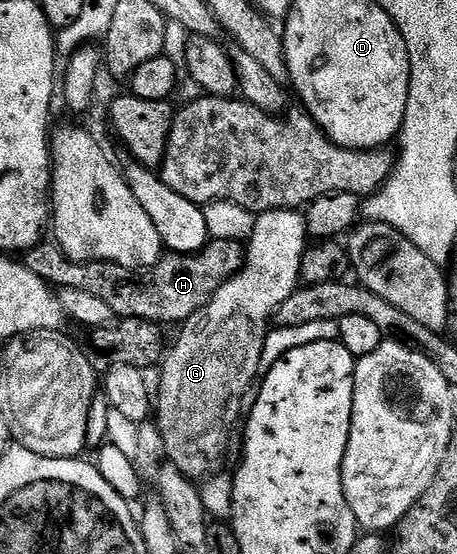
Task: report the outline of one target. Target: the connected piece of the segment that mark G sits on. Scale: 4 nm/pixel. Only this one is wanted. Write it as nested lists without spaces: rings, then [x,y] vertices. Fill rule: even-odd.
[[[293,208],[293,209],[290,209],[290,210],[267,210],[266,213],[259,215],[259,217],[256,218],[256,227],[253,230],[251,237],[248,238],[247,242],[246,242],[246,257],[245,257],[245,259],[242,263],[242,268],[240,269],[240,271],[238,271],[238,273],[236,273],[235,276],[228,279],[227,282],[224,282],[223,285],[221,285],[219,287],[219,289],[216,290],[215,295],[214,295],[211,302],[207,302],[205,304],[205,306],[202,307],[202,309],[200,309],[197,312],[196,315],[194,315],[193,318],[190,318],[190,319],[188,319],[187,322],[183,323],[181,330],[184,330],[184,331],[181,332],[180,339],[178,339],[177,342],[176,342],[176,347],[174,347],[173,350],[172,350],[172,347],[171,347],[171,349],[169,349],[167,351],[166,357],[163,359],[162,369],[164,368],[164,371],[162,371],[161,374],[160,374],[160,394],[159,394],[159,390],[158,390],[158,397],[155,399],[155,402],[154,402],[154,414],[155,414],[155,417],[157,417],[157,416],[160,417],[160,438],[161,438],[162,441],[164,441],[164,454],[165,454],[166,457],[168,457],[168,458],[165,458],[165,459],[167,459],[167,461],[171,465],[176,466],[178,468],[178,470],[180,472],[182,472],[184,475],[186,475],[188,478],[192,479],[192,481],[202,482],[202,481],[205,481],[207,478],[212,478],[212,477],[215,477],[217,475],[218,470],[215,470],[215,468],[212,467],[212,466],[204,466],[204,467],[201,468],[200,458],[224,458],[228,454],[228,445],[230,445],[231,442],[232,442],[232,429],[235,428],[236,421],[238,421],[239,418],[240,418],[240,413],[242,413],[241,414],[241,418],[242,418],[242,415],[245,413],[245,410],[246,410],[246,402],[245,402],[245,406],[244,406],[244,397],[247,396],[248,389],[250,389],[252,385],[253,385],[252,389],[253,389],[253,387],[255,387],[257,385],[258,375],[261,373],[260,361],[262,361],[263,358],[264,358],[264,341],[266,341],[267,338],[268,338],[268,322],[269,322],[269,326],[270,326],[270,323],[273,321],[273,318],[274,318],[276,311],[279,310],[280,306],[284,303],[284,301],[286,301],[286,299],[288,299],[291,296],[291,294],[293,294],[293,292],[301,285],[300,269],[302,268],[302,256],[304,255],[304,251],[305,251],[306,247],[309,245],[309,242],[310,242],[310,235],[308,233],[308,224],[307,224],[305,215],[303,213],[301,213],[301,211],[299,209]]]

